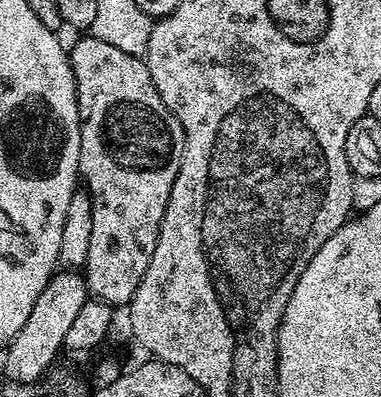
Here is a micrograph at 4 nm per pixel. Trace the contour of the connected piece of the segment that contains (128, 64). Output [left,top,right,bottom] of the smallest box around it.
[70,34,184,306]

